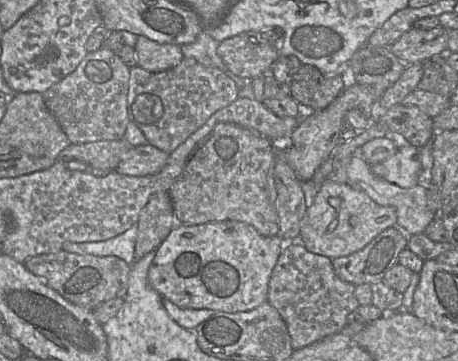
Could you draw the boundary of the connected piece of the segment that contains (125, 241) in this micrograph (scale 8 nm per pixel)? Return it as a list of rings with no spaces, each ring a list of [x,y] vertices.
[[[136,223],[124,233],[108,240],[97,242],[65,242],[62,249],[75,254],[116,256],[132,265],[135,261],[137,236],[138,226]]]

